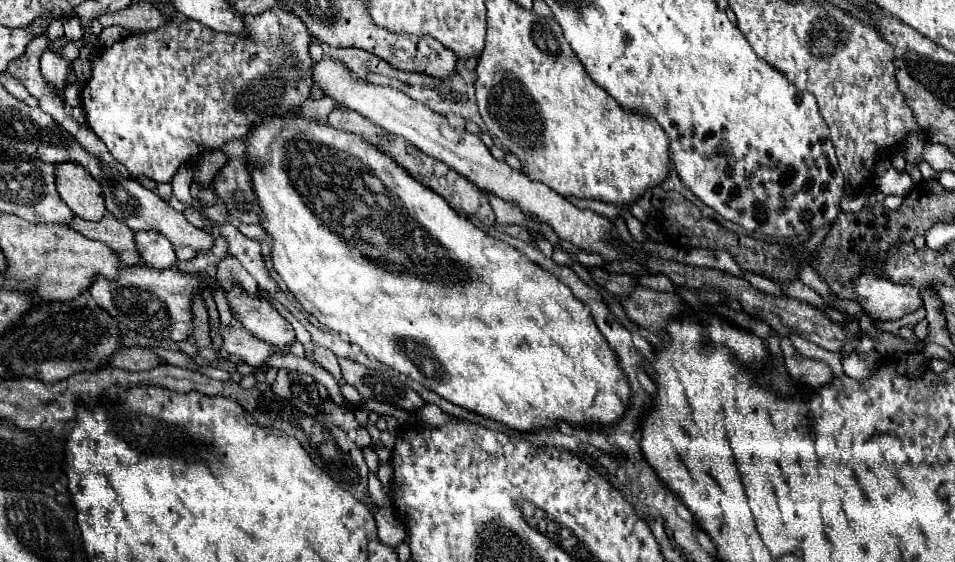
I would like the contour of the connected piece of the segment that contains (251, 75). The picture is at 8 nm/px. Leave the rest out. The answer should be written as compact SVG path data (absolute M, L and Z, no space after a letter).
M270 8L270 10L262 12L260 16L242 14L242 20L244 20L244 26L248 28L248 38L236 36L236 34L216 32L216 30L206 28L204 24L200 24L196 20L186 20L182 24L176 24L176 22L164 24L164 26L152 30L152 32L130 34L124 40L114 42L108 48L102 48L94 56L94 60L92 60L92 78L82 88L82 108L84 108L84 114L86 114L86 124L108 146L112 156L120 164L124 164L128 168L132 178L148 176L154 182L170 182L172 176L176 174L176 170L182 164L194 164L198 154L202 154L206 150L218 150L230 140L244 138L260 122L260 118L256 118L258 114L266 112L266 116L286 116L288 112L298 112L300 106L310 98L310 90L312 90L312 60L310 60L310 50L308 48L310 48L312 38L308 34L306 26L302 24L302 20L298 16L294 16L294 14L290 14L290 12L280 10L280 8Z

